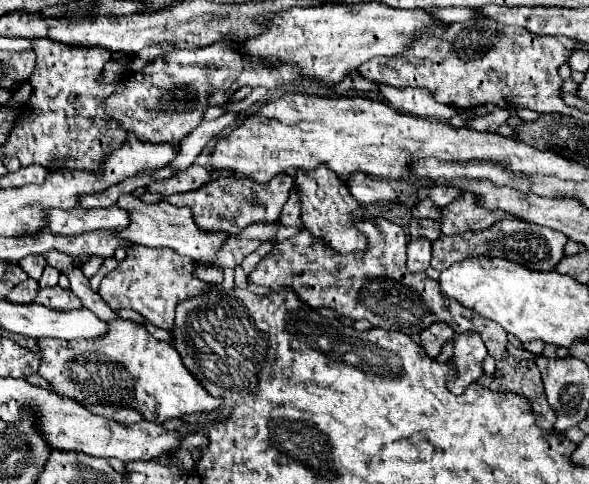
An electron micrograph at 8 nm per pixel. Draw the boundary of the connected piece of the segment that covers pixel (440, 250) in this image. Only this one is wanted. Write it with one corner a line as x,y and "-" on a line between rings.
505,218
505,220
499,220
481,232
439,236
435,242
431,242
431,246
433,246
431,266
441,272
441,270
449,268
451,264
457,264
469,256
485,256
485,258
505,258
505,260
517,262
529,270
549,272
549,270
555,270
555,266
565,256
563,254
565,242
567,242
567,238
557,230
549,230
539,224
529,224
529,222
521,222
515,218
511,218
511,220

